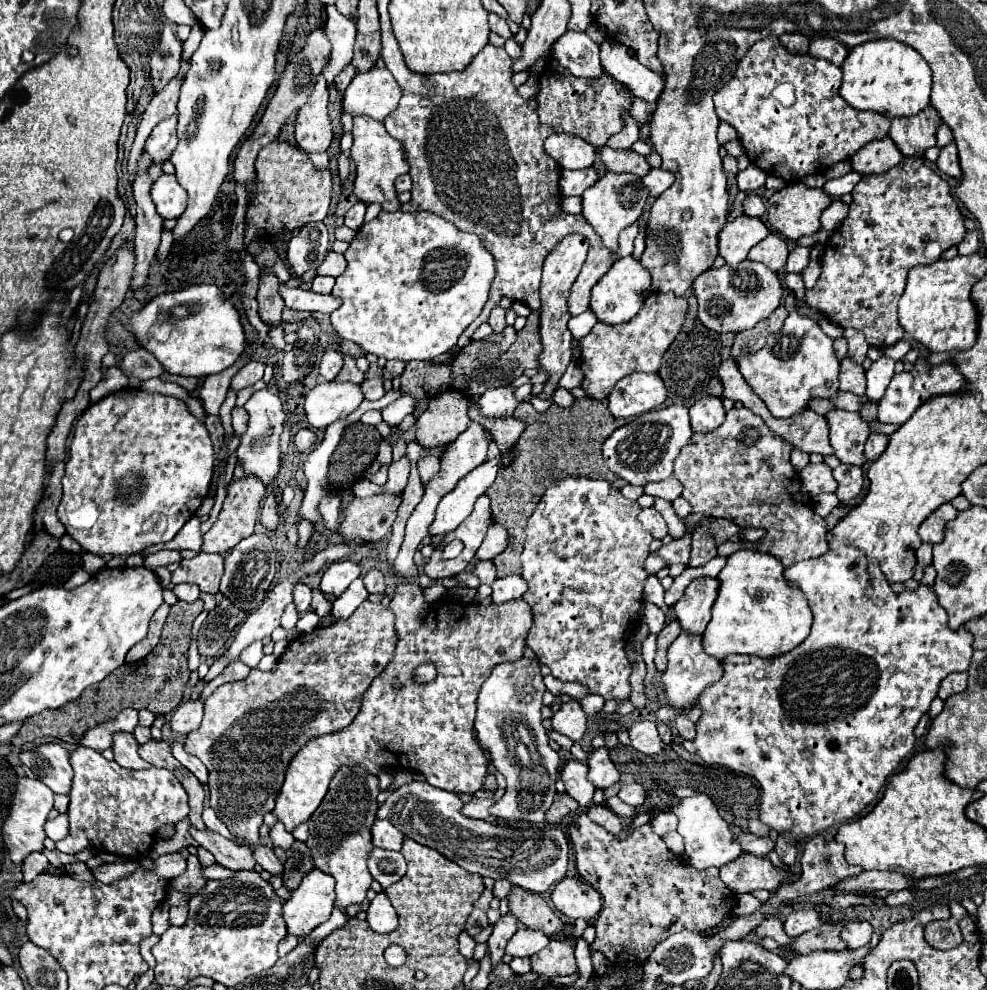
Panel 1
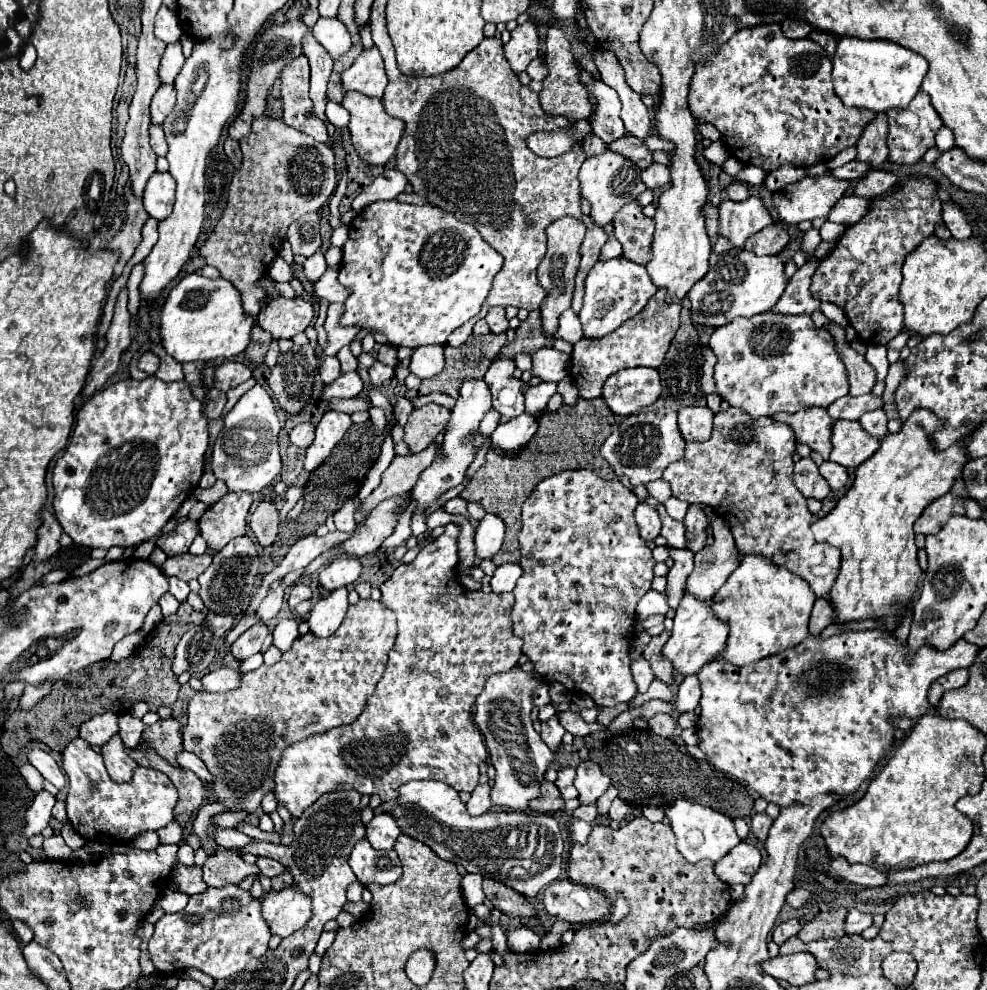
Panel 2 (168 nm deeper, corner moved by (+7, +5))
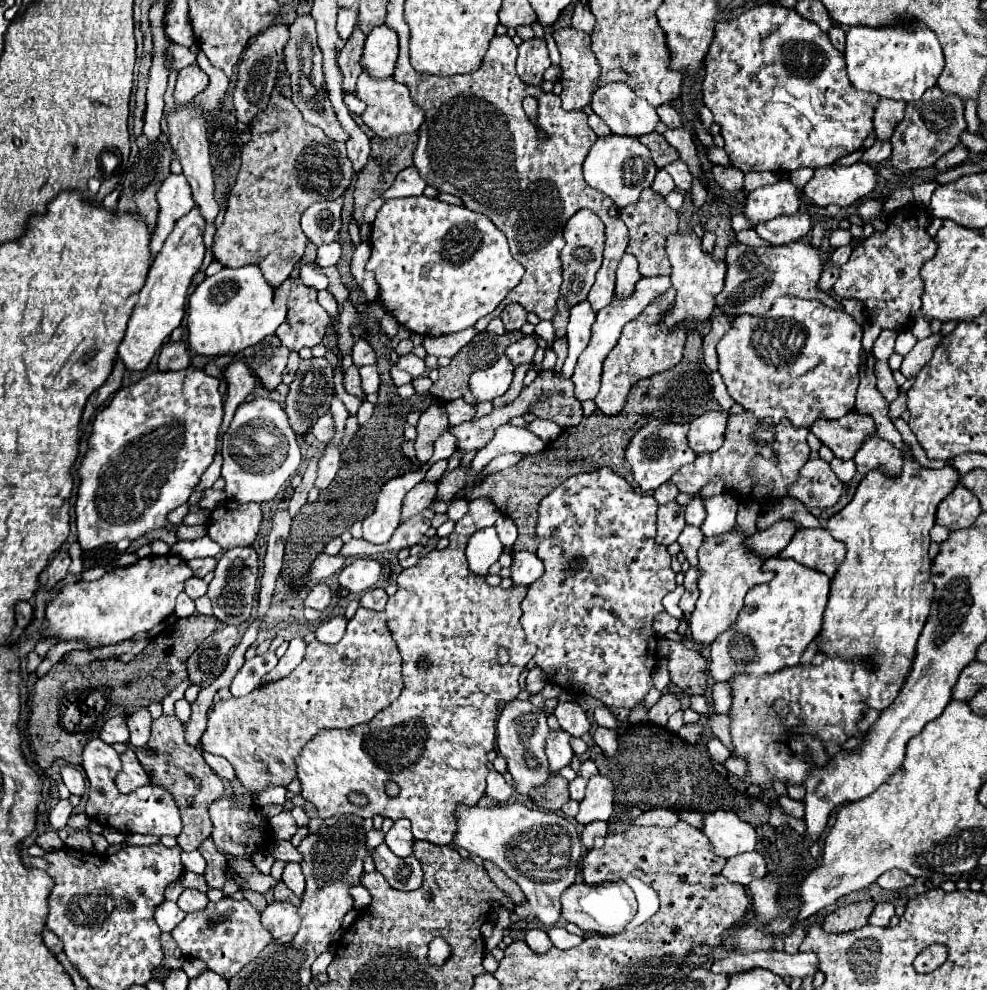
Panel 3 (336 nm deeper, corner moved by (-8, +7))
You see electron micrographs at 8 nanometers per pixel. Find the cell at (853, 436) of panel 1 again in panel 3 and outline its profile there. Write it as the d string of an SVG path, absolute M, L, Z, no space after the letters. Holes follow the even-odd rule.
M869 434L867 440L863 440L861 448L855 452L855 464L859 474L867 474L873 468L883 468L887 474L899 474L903 456L901 450L895 448L891 442L879 438L877 434Z

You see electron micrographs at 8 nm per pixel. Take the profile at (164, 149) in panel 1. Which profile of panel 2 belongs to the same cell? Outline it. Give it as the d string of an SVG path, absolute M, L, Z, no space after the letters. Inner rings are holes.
M162 84L152 98L152 108L150 108L152 124L162 124L170 114L170 110L174 108L174 102L176 102L174 84Z

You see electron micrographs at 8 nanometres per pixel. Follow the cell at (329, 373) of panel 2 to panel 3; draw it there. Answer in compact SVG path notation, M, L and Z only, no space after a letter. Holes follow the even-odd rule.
M349 366L343 374L343 384L345 384L345 390L349 394L355 394L359 398L365 398L363 390L361 390L361 380L359 380L359 368L357 366Z

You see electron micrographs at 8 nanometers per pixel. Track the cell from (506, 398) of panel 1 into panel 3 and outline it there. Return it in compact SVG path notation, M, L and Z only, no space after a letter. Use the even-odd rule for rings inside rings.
M533 334L533 336L525 336L523 340L519 340L519 342L515 342L515 344L511 344L511 346L507 348L507 356L509 356L511 364L517 368L517 366L521 366L521 364L533 362L535 348L537 348L537 344L535 344L535 334Z

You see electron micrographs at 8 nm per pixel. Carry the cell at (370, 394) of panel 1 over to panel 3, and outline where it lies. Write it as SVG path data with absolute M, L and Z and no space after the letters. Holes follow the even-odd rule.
M407 354L407 356L401 356L401 358L399 358L397 368L409 372L413 378L419 378L419 376L425 372L425 360L417 358L415 354Z

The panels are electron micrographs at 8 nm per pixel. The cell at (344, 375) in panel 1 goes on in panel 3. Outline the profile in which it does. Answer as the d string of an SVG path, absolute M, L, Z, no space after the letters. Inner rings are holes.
M357 340L355 342L355 346L353 346L353 350L351 350L351 356L353 356L353 364L355 366L369 366L369 364L375 364L375 352L373 352L373 348L369 346L369 342L367 340Z

